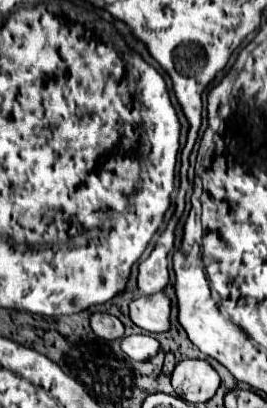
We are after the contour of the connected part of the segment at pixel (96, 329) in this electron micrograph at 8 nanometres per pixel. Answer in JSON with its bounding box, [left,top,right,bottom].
[89,312,123,340]

